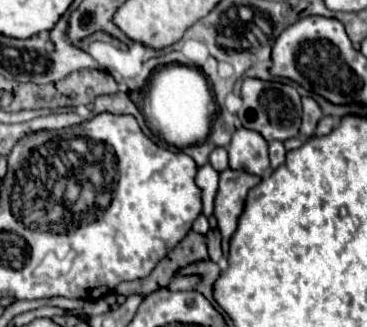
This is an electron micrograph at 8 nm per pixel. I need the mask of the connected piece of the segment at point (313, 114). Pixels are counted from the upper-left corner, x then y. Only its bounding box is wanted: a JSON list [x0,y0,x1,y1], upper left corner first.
[301,99,321,139]

